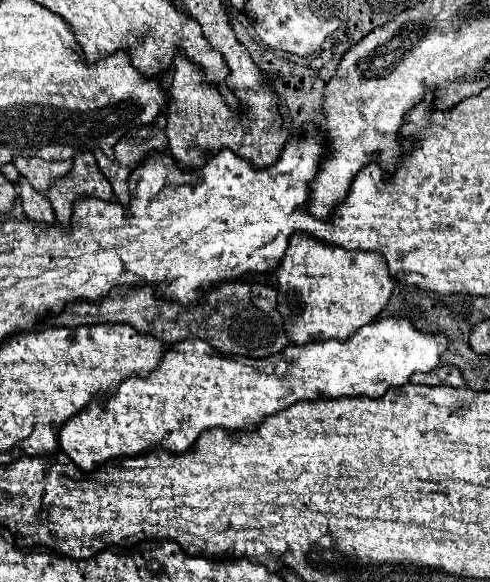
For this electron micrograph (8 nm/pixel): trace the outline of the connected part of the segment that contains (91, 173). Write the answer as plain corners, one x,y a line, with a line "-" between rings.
82,152
82,156
76,156
72,170
64,178
58,178
46,194
56,212
56,222
62,224
64,228
70,228
72,204
78,198
100,198
100,200
114,198
110,182
104,180
90,152

